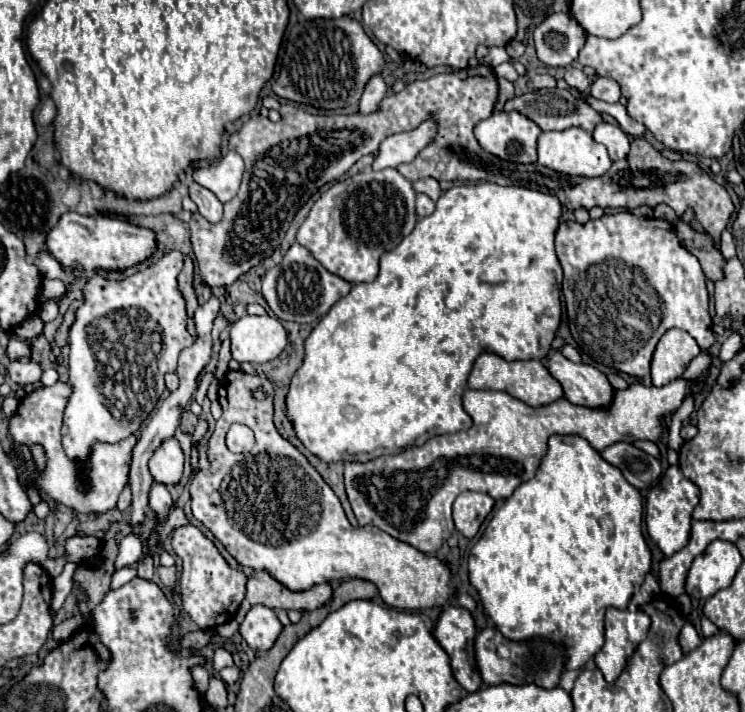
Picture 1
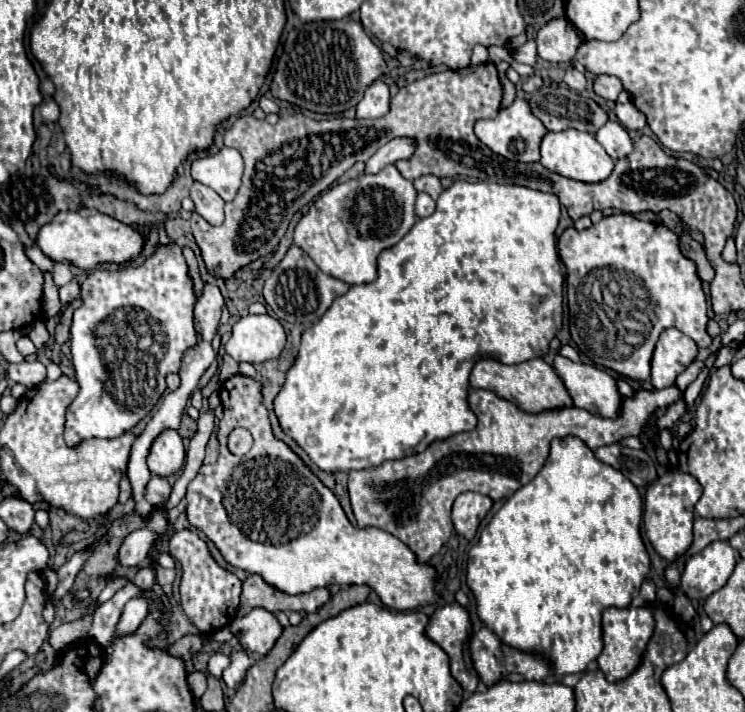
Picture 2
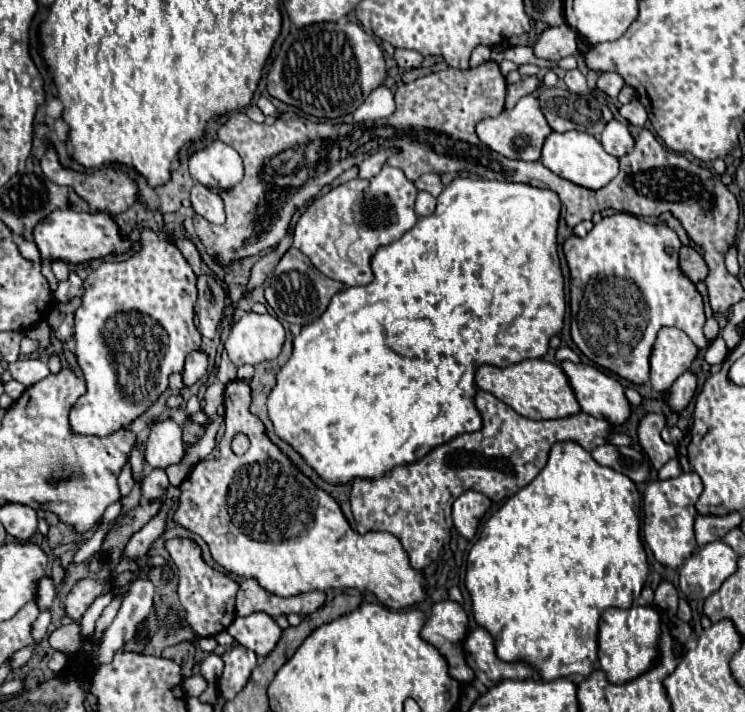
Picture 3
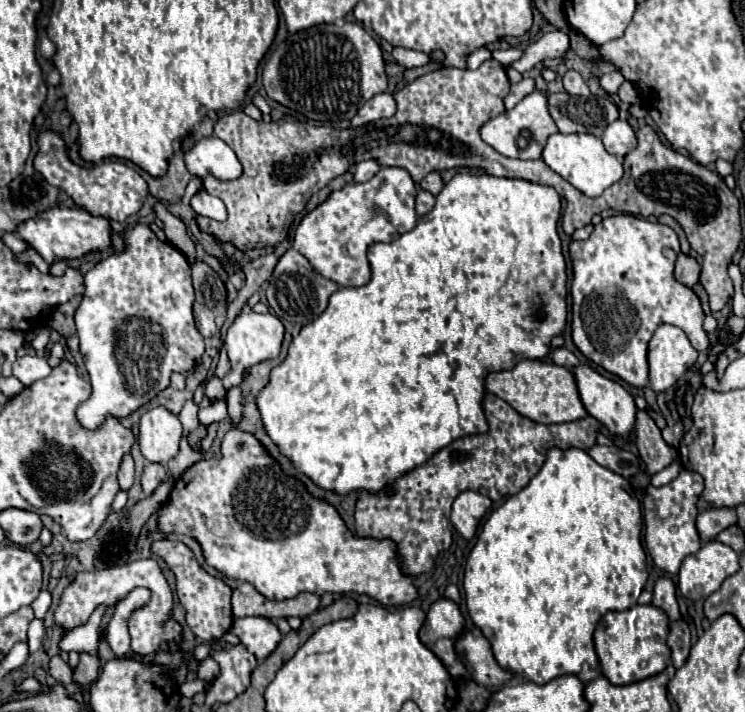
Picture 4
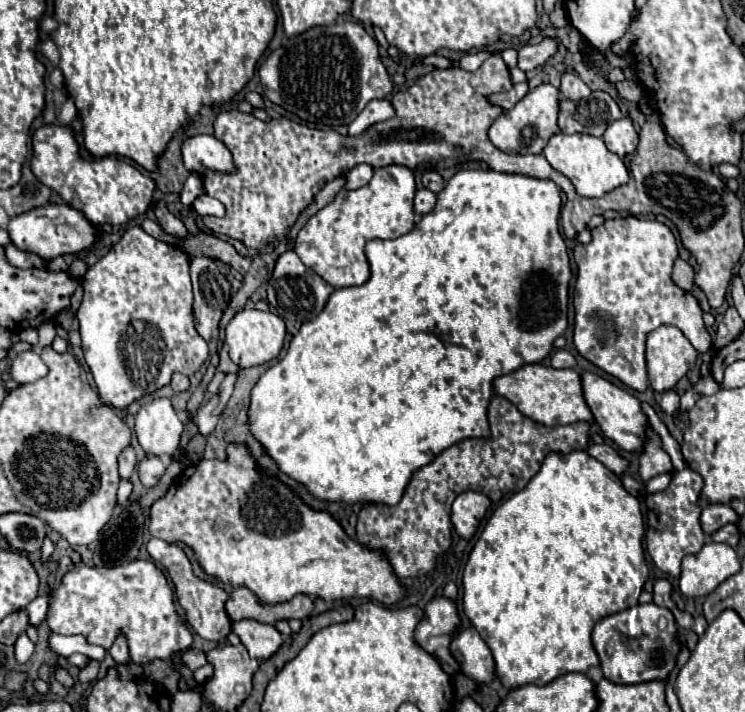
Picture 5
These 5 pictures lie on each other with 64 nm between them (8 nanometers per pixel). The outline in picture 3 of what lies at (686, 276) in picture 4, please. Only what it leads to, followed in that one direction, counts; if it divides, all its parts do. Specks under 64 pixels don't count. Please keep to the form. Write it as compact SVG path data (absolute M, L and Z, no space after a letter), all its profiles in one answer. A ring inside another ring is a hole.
M682 246L678 256L680 256L682 274L688 276L692 282L700 282L708 276L708 266L706 266L704 258L692 246Z

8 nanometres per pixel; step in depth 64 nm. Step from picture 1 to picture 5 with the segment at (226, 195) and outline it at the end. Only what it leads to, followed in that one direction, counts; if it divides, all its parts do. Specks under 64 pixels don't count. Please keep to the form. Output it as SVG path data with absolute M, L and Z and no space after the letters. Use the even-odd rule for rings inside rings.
M196 134L192 138L186 138L182 142L182 158L184 158L184 168L188 172L198 172L198 174L204 174L206 170L234 172L228 148L214 136Z

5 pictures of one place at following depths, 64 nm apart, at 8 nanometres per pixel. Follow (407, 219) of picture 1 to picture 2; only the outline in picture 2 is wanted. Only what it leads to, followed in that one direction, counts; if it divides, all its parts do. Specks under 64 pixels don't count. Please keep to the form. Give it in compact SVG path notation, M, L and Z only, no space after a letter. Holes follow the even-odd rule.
M388 166L388 168L384 168L382 172L378 172L378 174L374 174L374 176L368 176L368 174L362 174L360 178L352 179L344 183L338 183L336 186L332 186L332 188L328 188L326 192L322 192L320 196L324 196L324 204L312 204L310 206L310 210L308 210L308 214L306 216L302 216L300 218L300 222L296 224L296 230L294 230L294 244L298 246L298 248L302 248L312 260L314 260L314 264L324 272L324 274L328 274L328 276L332 276L332 278L338 278L338 280L342 280L342 282L346 282L348 286L354 286L354 284L368 284L368 282L374 282L376 280L376 258L378 258L378 254L384 250L384 248L390 248L390 246L394 246L398 240L402 240L406 234L408 234L408 230L414 226L414 222L416 222L416 214L414 214L414 202L416 202L416 190L412 188L412 182L408 182L398 170L396 170L396 166ZM340 220L340 224L346 228L346 234L348 234L348 242L344 244L344 250L340 250L338 252L338 248L336 248L336 244L334 244L334 240L332 240L332 236L330 236L330 224L334 224L334 222L338 222Z

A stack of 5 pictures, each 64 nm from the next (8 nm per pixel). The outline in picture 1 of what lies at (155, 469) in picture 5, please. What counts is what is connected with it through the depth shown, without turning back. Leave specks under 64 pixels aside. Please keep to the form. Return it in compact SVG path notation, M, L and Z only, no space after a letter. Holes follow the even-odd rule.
M156 482L150 488L148 502L150 502L150 508L158 514L158 520L162 520L168 514L168 510L172 508L172 504L174 504L168 488L164 484L156 484Z

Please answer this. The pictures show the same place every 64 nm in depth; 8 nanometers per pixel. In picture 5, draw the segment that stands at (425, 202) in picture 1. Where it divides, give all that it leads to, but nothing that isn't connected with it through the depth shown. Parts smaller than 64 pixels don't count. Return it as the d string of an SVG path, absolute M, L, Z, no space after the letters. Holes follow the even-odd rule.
M422 188L422 190L416 192L416 196L414 196L414 212L418 216L428 214L434 208L434 204L436 204L436 194L434 192L430 192L426 188Z

